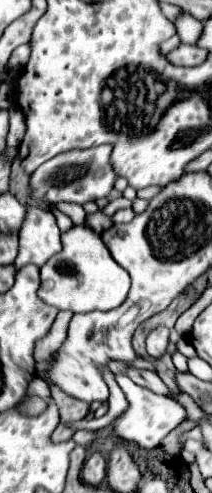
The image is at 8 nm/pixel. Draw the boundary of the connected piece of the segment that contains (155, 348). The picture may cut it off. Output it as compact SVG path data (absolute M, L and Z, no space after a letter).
M159 326L147 336L147 354L151 358L161 358L169 344L169 328Z

